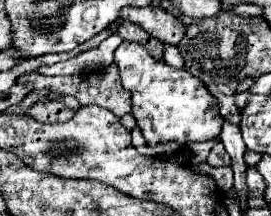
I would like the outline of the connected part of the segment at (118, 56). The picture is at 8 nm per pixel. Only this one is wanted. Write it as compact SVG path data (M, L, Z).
M123 40L115 50L113 64L119 68L121 84L131 92L131 114L137 120L149 146L177 142L181 146L193 142L217 140L223 128L217 100L209 94L205 84L191 76L187 70L177 70L165 62L155 60L141 44Z

